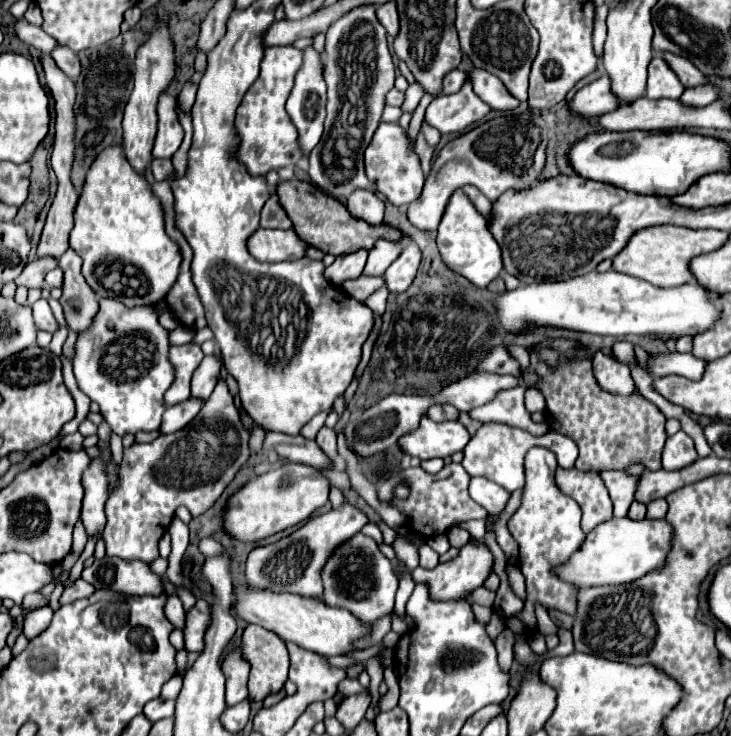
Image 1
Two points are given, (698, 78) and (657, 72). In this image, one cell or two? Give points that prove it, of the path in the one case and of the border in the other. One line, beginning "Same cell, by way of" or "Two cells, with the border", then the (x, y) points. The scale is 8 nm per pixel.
Two cells, with the border (661, 54), (666, 64), (672, 68), (674, 74), (678, 76), (678, 80), (680, 80), (685, 88)

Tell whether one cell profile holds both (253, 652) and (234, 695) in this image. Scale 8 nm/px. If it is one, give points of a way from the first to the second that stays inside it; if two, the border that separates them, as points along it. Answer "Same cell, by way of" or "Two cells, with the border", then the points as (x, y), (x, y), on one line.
Two cells, with the border (239, 649), (241, 650), (241, 655), (244, 657), (244, 660), (249, 664), (250, 667), (250, 673), (247, 681), (249, 699)

